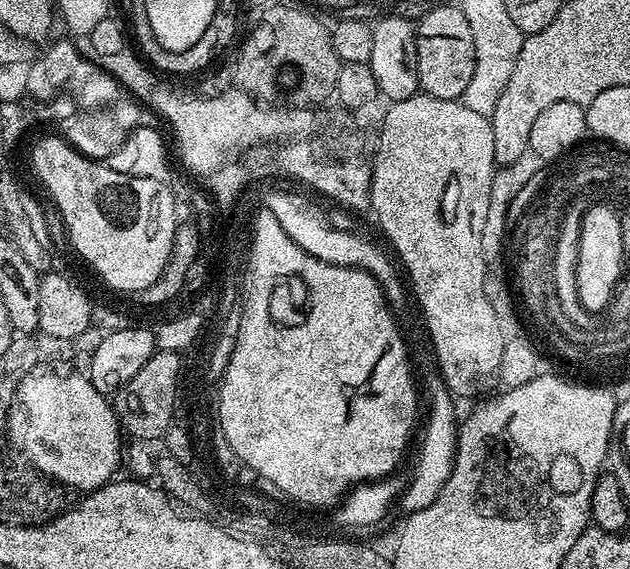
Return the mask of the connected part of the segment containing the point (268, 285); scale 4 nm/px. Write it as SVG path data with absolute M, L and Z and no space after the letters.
M264 210L258 211L257 217L252 217L252 228L259 230L259 250L255 251L253 258L253 265L255 270L253 271L253 293L251 293L251 302L247 305L247 310L243 313L243 322L239 326L238 340L235 342L234 352L231 354L229 367L229 384L221 384L220 386L220 400L218 402L219 418L222 422L223 434L226 435L227 442L230 443L231 450L237 455L238 461L242 464L246 464L251 470L255 470L265 480L270 480L279 489L283 490L283 493L290 495L293 499L298 499L301 503L307 503L313 506L314 509L322 510L328 509L330 506L336 505L341 497L357 485L362 485L366 482L372 482L379 480L390 475L389 472L397 463L401 460L401 455L405 452L405 447L409 444L409 435L413 432L413 423L417 420L417 392L413 389L413 376L409 373L409 356L405 353L407 348L406 337L403 335L401 328L398 325L398 321L395 316L389 313L390 305L387 303L385 293L381 290L378 277L375 275L368 276L367 273L361 272L360 267L346 266L343 264L328 264L325 260L315 258L311 254L307 254L307 250L298 248L296 244L292 243L289 239L289 235L284 232L279 226L279 222L273 220L273 216Z

